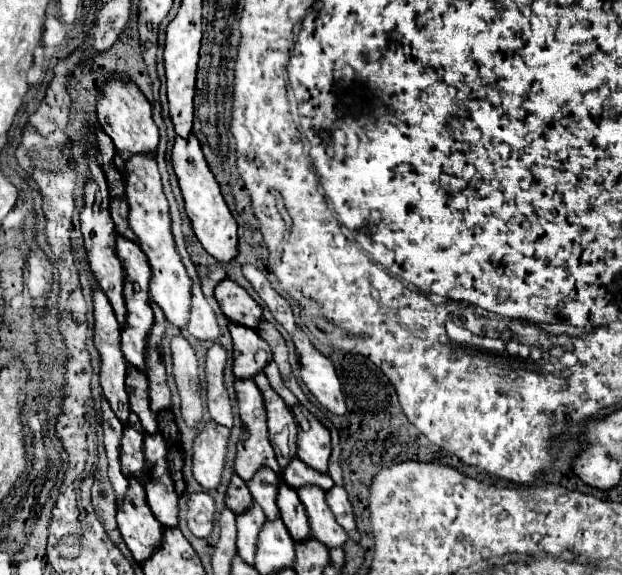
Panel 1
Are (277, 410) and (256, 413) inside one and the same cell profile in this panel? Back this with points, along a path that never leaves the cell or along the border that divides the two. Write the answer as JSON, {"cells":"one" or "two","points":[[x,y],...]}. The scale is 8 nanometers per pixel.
{"cells":"two","points":[[254,379],[264,397],[269,439],[274,447],[278,464],[283,471]]}

